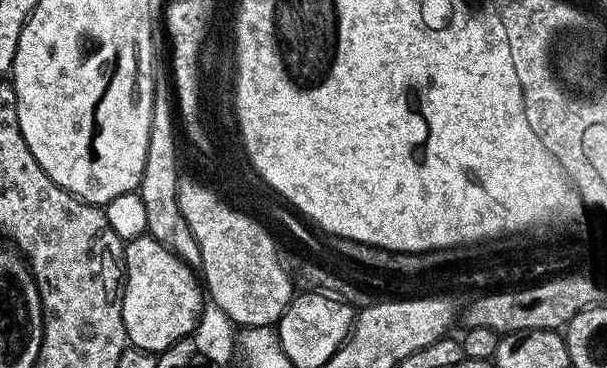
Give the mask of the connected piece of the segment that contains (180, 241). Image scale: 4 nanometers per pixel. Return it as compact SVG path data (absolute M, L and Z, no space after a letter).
M168 73L156 75L157 95L153 109L151 144L147 150L147 168L143 172L143 180L139 191L140 198L147 212L146 231L148 237L154 238L163 248L167 248L175 256L179 256L191 267L203 267L203 252L199 248L199 240L195 240L195 232L191 232L191 224L187 224L183 216L183 208L179 208L179 184L183 177L181 158L177 155L177 134L179 138L179 122L175 117L174 83Z

